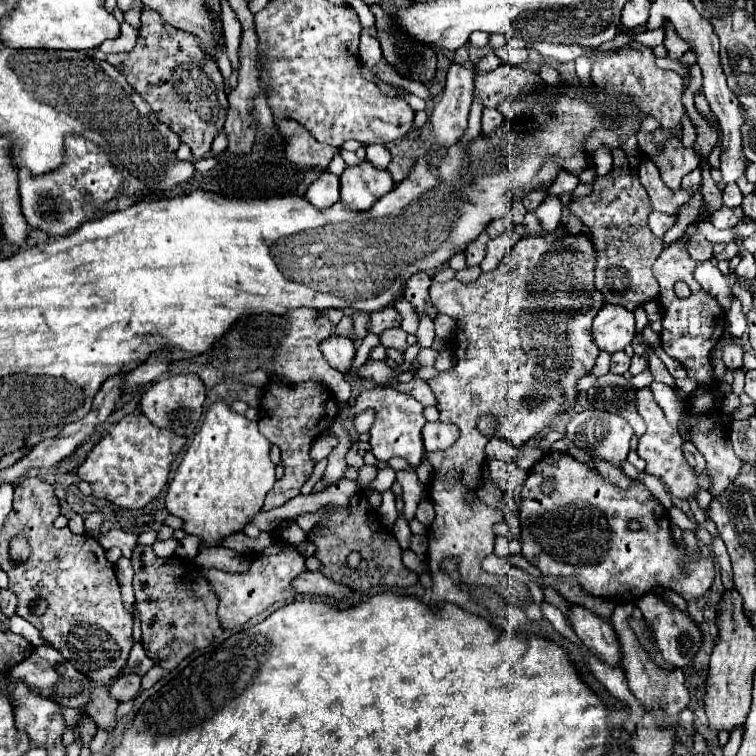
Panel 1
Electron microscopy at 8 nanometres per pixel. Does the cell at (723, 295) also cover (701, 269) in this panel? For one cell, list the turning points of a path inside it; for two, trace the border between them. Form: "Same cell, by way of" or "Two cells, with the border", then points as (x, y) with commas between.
Same cell, by way of (714, 281)

